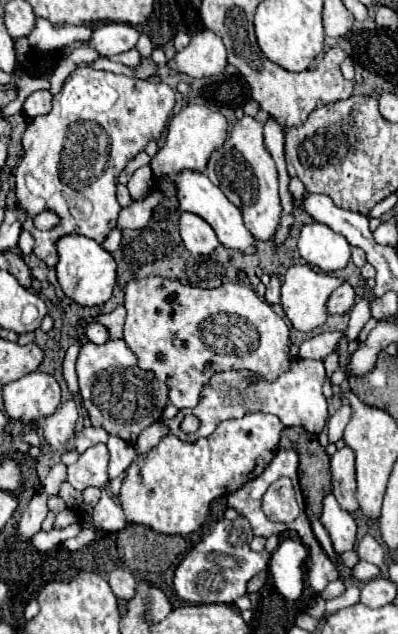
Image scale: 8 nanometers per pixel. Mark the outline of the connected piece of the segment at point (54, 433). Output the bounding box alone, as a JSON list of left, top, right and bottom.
[43,399,79,451]

